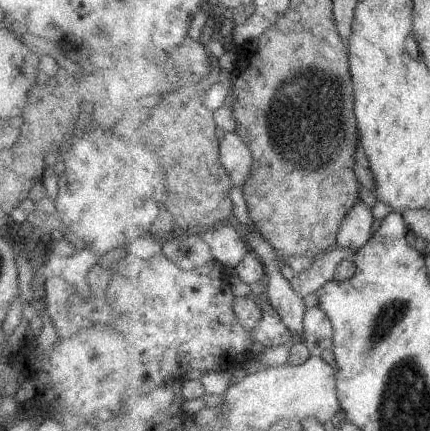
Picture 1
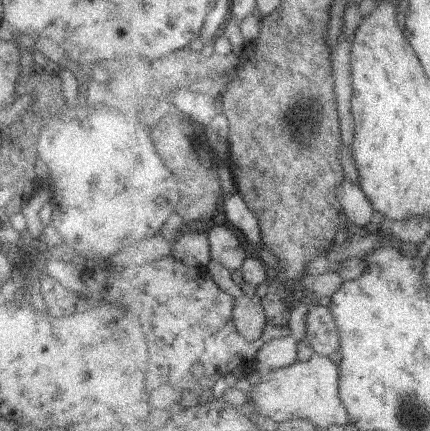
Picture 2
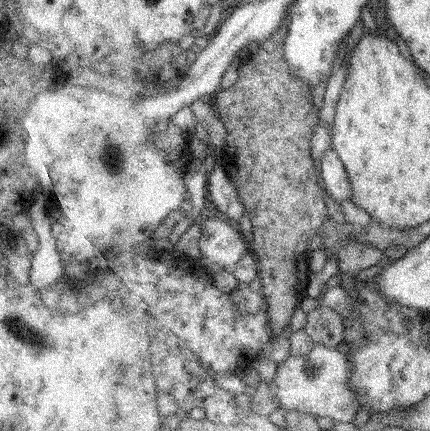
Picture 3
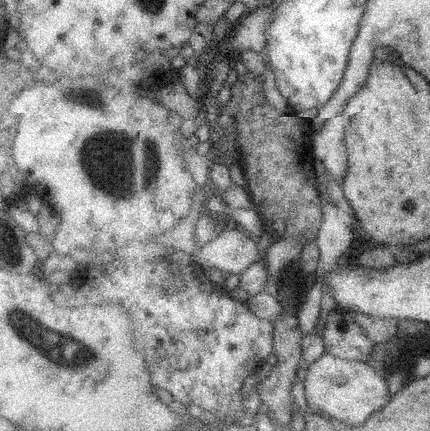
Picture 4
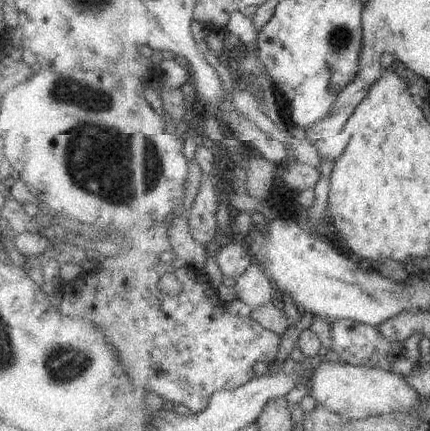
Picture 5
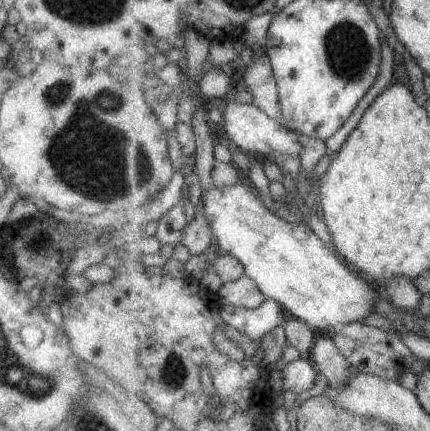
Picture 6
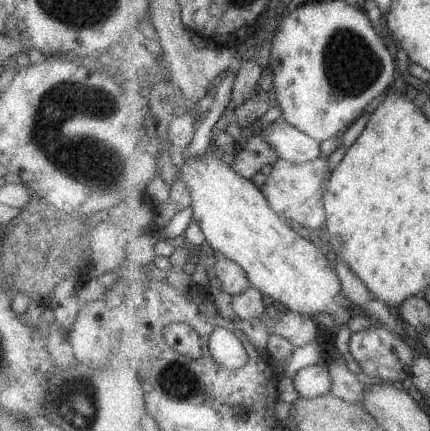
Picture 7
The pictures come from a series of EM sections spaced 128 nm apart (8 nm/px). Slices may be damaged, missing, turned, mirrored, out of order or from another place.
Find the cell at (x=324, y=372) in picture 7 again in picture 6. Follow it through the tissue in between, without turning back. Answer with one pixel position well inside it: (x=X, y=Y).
(x=299, y=377)

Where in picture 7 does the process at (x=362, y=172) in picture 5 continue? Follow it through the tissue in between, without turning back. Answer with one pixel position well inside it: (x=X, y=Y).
(x=399, y=213)

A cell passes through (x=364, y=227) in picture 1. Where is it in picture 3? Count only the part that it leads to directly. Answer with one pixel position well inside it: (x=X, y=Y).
(x=336, y=178)

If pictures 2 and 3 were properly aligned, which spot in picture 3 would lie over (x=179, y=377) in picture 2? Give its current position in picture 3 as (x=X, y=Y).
(x=183, y=383)

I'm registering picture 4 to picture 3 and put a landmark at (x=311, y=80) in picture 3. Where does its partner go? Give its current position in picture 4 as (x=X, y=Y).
(x=308, y=86)

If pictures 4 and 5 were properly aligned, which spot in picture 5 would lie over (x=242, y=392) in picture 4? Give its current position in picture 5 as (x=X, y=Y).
(x=241, y=392)

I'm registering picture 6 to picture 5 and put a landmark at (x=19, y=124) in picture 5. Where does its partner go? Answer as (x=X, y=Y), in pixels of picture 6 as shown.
(x=25, y=124)

